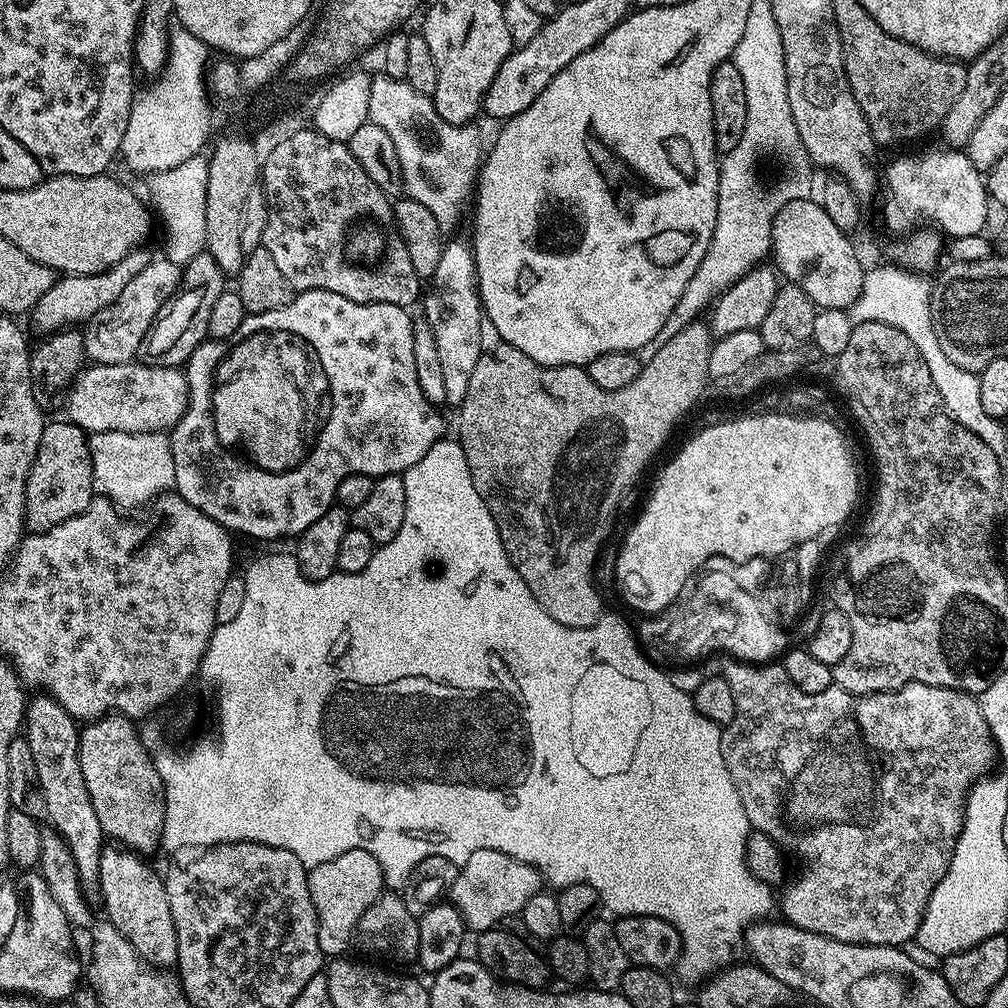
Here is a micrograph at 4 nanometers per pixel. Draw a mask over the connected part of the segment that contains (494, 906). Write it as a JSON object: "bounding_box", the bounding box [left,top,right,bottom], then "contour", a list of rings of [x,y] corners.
{"bounding_box":[450,850,542,934],"contour":[[[474,850],[464,864],[459,865],[456,880],[450,889],[450,903],[462,914],[465,929],[479,934],[487,928],[503,925],[507,916],[519,914],[542,890],[542,877],[533,864],[518,862],[498,850]]]}

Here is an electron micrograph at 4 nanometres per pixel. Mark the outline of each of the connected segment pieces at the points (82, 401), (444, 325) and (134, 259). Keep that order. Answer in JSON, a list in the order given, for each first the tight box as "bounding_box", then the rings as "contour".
[{"bounding_box":[66,362,188,434],"contour":[[[139,362],[92,364],[72,381],[66,393],[69,424],[76,424],[86,434],[101,432],[158,432],[170,430],[188,408],[188,377],[180,368],[163,368]]]},{"bounding_box":[422,240,484,406],"contour":[[[448,240],[442,254],[438,258],[438,270],[430,277],[429,286],[422,296],[424,304],[423,319],[428,321],[434,334],[434,342],[438,342],[438,359],[442,361],[442,375],[446,385],[446,401],[449,405],[459,406],[466,398],[466,390],[470,387],[470,374],[474,374],[474,366],[478,366],[481,354],[481,323],[484,313],[480,302],[480,292],[476,282],[476,255],[472,252],[471,243],[464,240]]]},{"bounding_box":[30,247,150,334],"contour":[[[143,247],[135,248],[122,262],[118,262],[112,268],[107,268],[104,272],[90,274],[89,276],[69,276],[61,275],[50,290],[43,294],[35,306],[30,311],[32,324],[40,334],[51,334],[66,328],[83,325],[85,322],[98,315],[103,308],[110,306],[122,290],[126,290],[128,283],[138,275],[141,270],[146,270],[150,256],[144,253]]]}]

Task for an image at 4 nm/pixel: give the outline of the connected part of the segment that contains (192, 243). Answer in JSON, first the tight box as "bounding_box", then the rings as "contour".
{"bounding_box":[147,154,208,266],"contour":[[[202,154],[195,156],[176,168],[151,173],[147,180],[148,194],[151,198],[149,201],[157,217],[164,220],[167,232],[164,238],[165,259],[181,266],[186,265],[190,258],[205,251],[208,159]]]}

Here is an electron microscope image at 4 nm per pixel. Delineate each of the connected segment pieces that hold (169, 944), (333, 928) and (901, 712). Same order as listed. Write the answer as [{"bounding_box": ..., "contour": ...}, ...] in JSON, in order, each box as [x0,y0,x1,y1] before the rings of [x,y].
[{"bounding_box":[98,846,178,970],"contour":[[[108,846],[105,847],[104,851],[100,855],[100,865],[98,866],[98,874],[100,875],[100,894],[99,899],[104,900],[104,908],[108,911],[106,916],[107,923],[110,923],[116,927],[118,934],[122,934],[126,938],[126,942],[130,942],[130,946],[134,946],[134,950],[140,955],[147,964],[151,964],[152,967],[161,970],[168,970],[175,965],[176,959],[178,958],[178,938],[174,934],[174,914],[170,914],[170,902],[168,901],[168,895],[166,894],[166,886],[162,876],[159,876],[154,869],[148,868],[147,859],[141,858],[137,853],[130,852],[126,848],[119,846]]]},{"bounding_box":[308,848,385,957],"contour":[[[361,848],[346,850],[346,854],[330,858],[330,862],[308,868],[308,889],[318,922],[318,946],[324,957],[343,957],[347,953],[344,951],[353,947],[358,918],[366,914],[368,907],[382,895],[385,888],[384,871],[378,858]]]},{"bounding_box":[720,658,998,948],"contour":[[[735,658],[725,661],[722,675],[726,682],[730,682],[730,690],[734,690],[734,718],[723,725],[720,734],[726,770],[730,770],[738,798],[742,798],[742,810],[746,810],[749,825],[779,844],[785,853],[793,852],[804,863],[804,880],[794,881],[785,890],[784,897],[781,900],[779,897],[778,908],[784,911],[783,919],[795,928],[822,934],[838,942],[899,948],[907,945],[907,940],[908,943],[915,941],[930,894],[934,894],[938,882],[942,882],[952,861],[960,829],[964,827],[964,801],[972,785],[989,771],[988,764],[998,759],[998,749],[988,732],[979,699],[970,692],[922,682],[907,684],[893,692],[875,692],[872,696],[855,696],[835,686],[822,690],[822,694],[806,694],[790,682],[790,674],[786,674],[779,663],[749,664]]]}]

